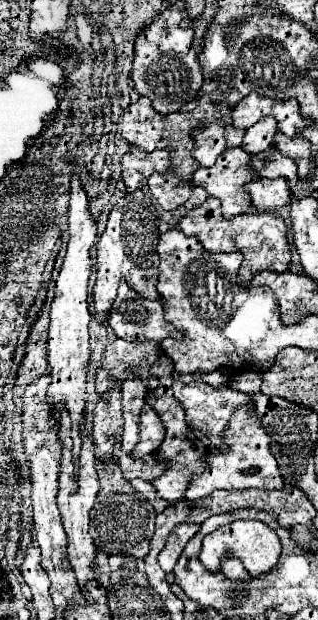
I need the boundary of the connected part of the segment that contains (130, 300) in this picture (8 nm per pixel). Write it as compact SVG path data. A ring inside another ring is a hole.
M121 281L117 299L109 311L109 327L117 337L127 341L163 341L165 337L181 339L183 335L165 321L161 301L149 301Z

